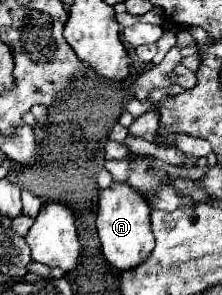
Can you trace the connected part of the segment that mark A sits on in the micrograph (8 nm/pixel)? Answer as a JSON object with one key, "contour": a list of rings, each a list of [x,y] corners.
{"contour":[[[112,183],[98,195],[96,229],[106,261],[118,271],[130,271],[150,257],[154,249],[154,237],[150,229],[150,205],[128,183]]]}

